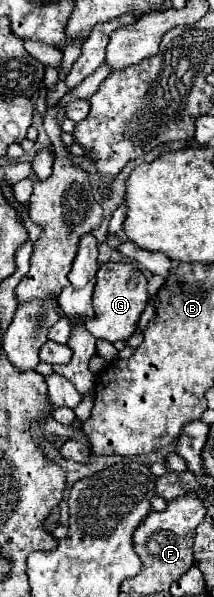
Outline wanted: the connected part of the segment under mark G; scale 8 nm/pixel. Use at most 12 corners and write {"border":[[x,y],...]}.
{"border":[[133,263],[97,271],[95,317],[85,327],[109,343],[137,331],[147,279]]}

